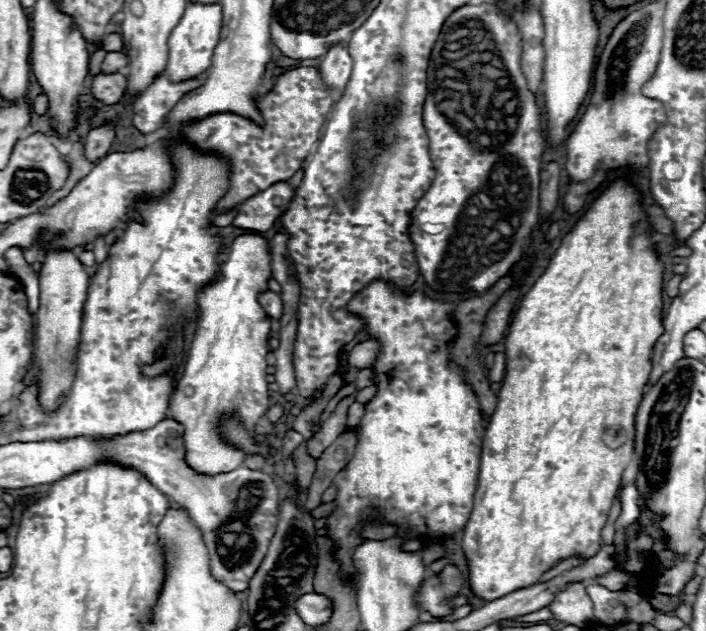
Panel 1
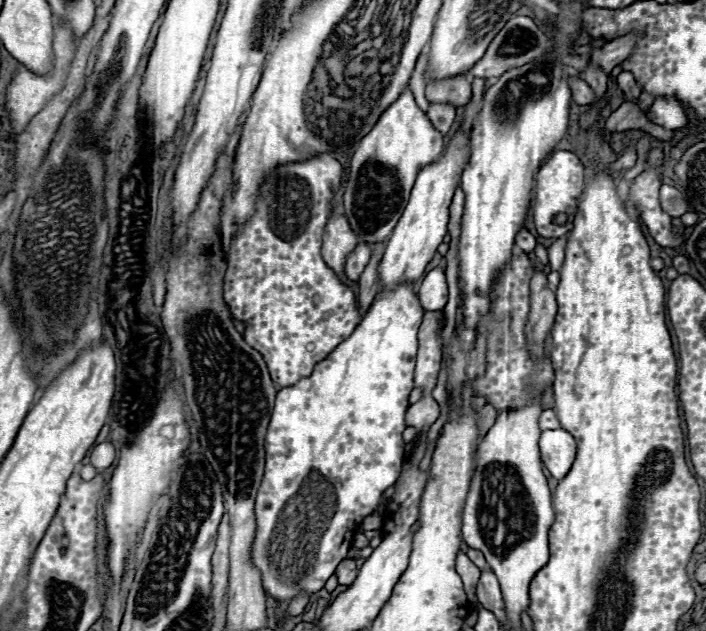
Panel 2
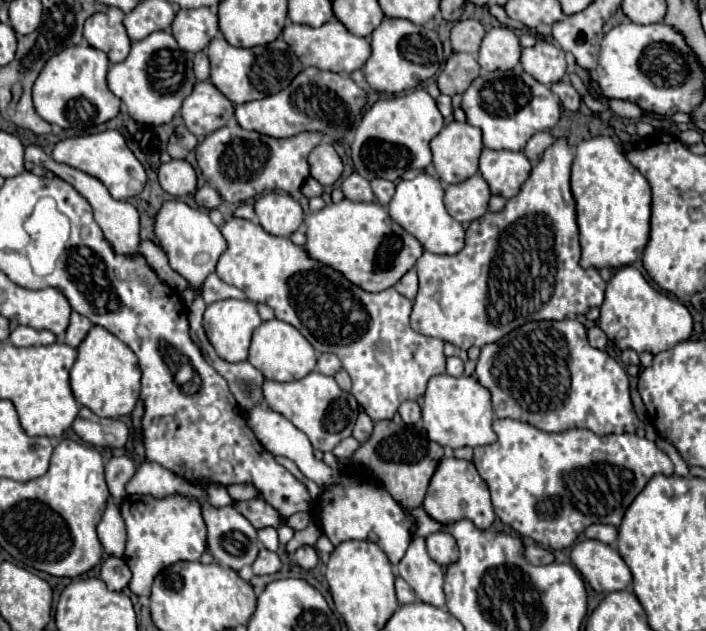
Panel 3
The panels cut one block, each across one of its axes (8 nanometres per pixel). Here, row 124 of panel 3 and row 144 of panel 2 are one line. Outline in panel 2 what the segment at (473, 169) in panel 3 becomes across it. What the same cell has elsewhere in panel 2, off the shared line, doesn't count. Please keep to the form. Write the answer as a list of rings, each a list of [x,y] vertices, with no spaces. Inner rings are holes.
[[[458,126],[456,132],[452,134],[452,138],[448,140],[448,146],[440,154],[440,158],[434,160],[432,164],[424,166],[418,172],[408,206],[406,206],[402,218],[398,220],[398,224],[392,232],[392,238],[386,244],[386,252],[384,252],[384,258],[378,268],[382,288],[394,288],[400,282],[418,280],[424,274],[426,264],[436,254],[436,248],[442,244],[442,240],[448,232],[446,230],[448,206],[450,206],[452,196],[460,184],[460,172],[464,172],[464,168],[468,164],[468,156],[472,154],[470,136],[472,136],[472,128],[468,128],[464,132],[462,126]]]

